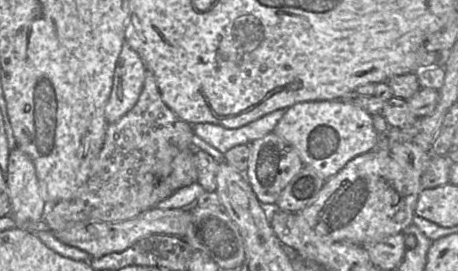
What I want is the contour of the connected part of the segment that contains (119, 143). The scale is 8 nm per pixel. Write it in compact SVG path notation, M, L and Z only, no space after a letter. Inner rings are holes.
M146 70L145 81L134 107L107 126L103 146L92 161L89 176L72 199L49 205L44 221L48 229L57 231L76 222L117 222L134 218L155 207L174 191L170 187L172 162L179 152L192 149L192 126L180 119L162 100L155 78Z

